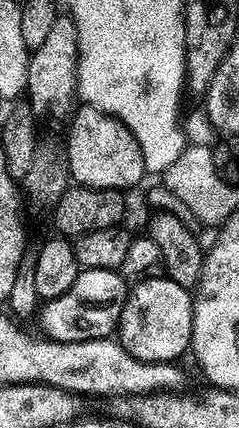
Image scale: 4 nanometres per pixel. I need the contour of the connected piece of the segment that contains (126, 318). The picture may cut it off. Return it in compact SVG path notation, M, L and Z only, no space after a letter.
M145 277L129 290L120 318L118 342L134 357L147 363L170 363L179 360L183 351L192 345L192 304L191 290L178 281L167 277Z

